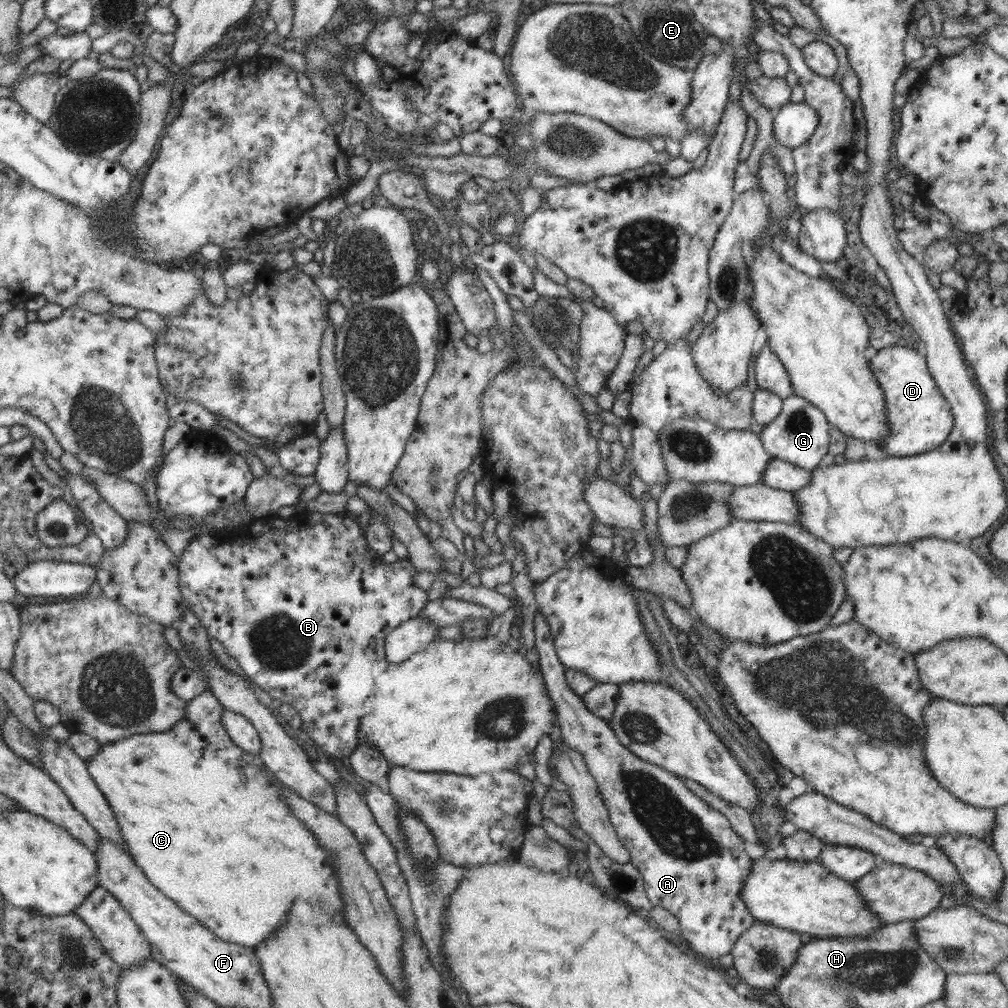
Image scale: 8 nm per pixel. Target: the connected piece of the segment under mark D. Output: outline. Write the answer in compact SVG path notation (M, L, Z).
M887 346L876 352L874 358L869 359L872 374L876 377L880 388L885 394L889 433L883 438L881 448L888 456L914 456L927 453L940 446L951 433L954 426L951 406L943 397L936 381L932 378L925 357L919 355L914 346Z

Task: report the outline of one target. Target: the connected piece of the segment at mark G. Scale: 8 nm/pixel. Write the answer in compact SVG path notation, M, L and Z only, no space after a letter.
M790 395L783 399L780 414L764 426L760 439L768 454L785 460L794 466L813 470L828 453L831 424L825 414L811 402L800 396Z

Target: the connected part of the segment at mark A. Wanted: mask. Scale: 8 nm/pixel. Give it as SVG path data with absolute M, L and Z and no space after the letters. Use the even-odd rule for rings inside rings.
M536 611L534 616L534 633L535 648L540 657L539 670L555 706L561 736L571 749L582 753L584 764L594 777L606 803L610 822L619 841L628 849L629 863L642 875L646 896L653 907L662 907L679 920L681 934L688 940L692 950L712 959L727 961L740 934L756 922L740 894L753 865L753 860L744 851L745 840L730 826L729 820L721 812L688 790L681 777L632 754L617 739L607 720L596 716L584 706L581 697L574 694L566 682L566 668L558 658L548 624L540 611Z

